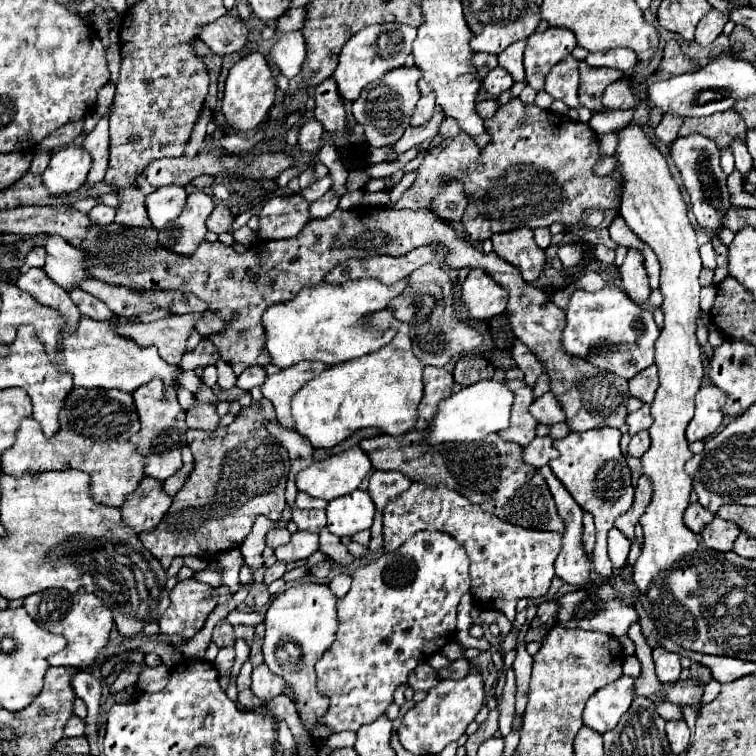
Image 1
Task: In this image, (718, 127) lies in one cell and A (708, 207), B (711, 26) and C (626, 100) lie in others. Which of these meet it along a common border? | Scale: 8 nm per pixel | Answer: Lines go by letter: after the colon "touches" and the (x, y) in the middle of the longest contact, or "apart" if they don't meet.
A: touches (703, 135)
B: apart
C: apart

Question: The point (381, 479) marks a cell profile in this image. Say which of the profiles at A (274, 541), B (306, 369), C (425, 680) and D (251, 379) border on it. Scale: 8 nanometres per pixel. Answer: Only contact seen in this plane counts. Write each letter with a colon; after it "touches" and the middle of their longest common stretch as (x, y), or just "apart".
A: apart
B: apart
C: apart
D: apart

